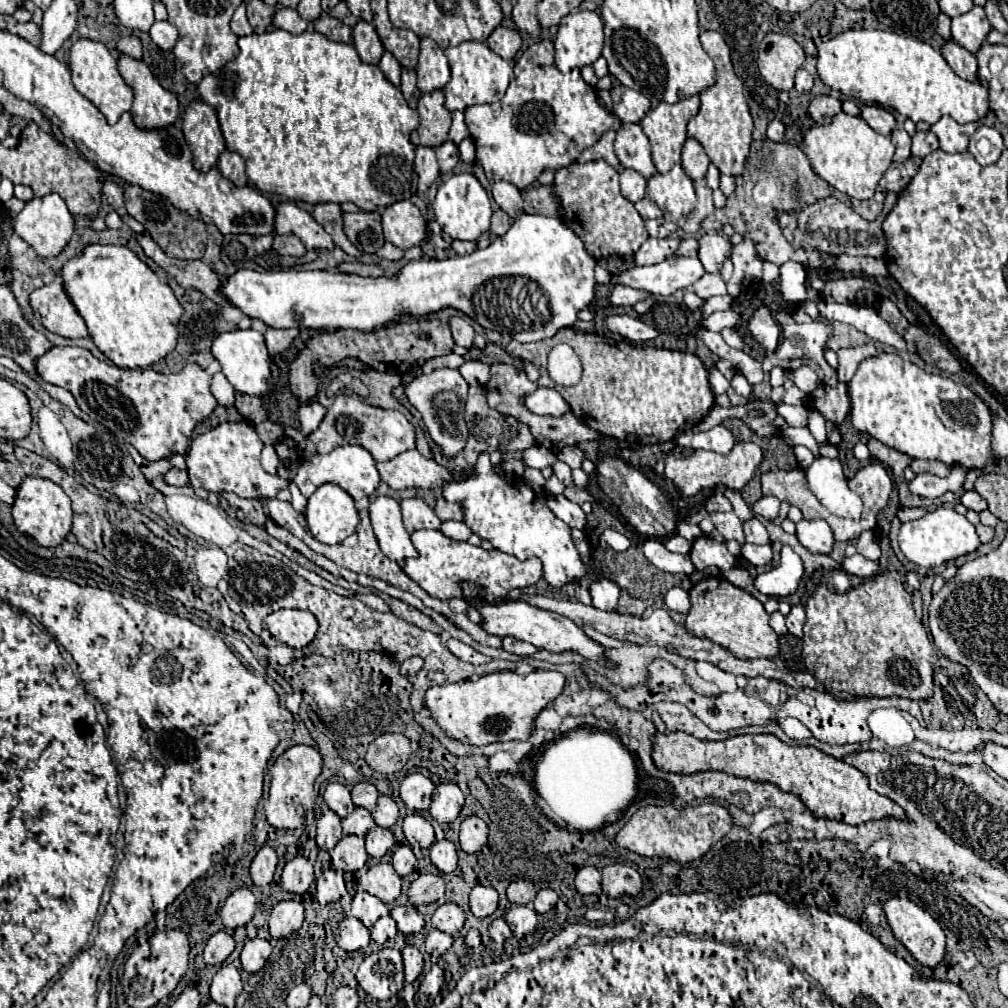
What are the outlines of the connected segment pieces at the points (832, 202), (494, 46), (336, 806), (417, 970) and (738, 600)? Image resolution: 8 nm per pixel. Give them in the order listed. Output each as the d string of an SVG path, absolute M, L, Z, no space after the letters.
M835 196L823 198L811 206L807 206L801 214L781 214L779 216L779 224L783 228L783 234L787 236L787 240L793 246L801 246L801 248L813 248L819 252L827 252L833 256L883 256L887 250L887 242L885 242L885 234L881 230L881 222L883 216L879 216L873 222L863 220L857 212L851 210L851 206L843 204L841 200L837 200Z
M497 26L491 36L487 38L487 46L499 54L503 60L513 60L517 50L521 48L521 36L517 30L513 28L505 28L505 26Z
M339 782L329 784L329 786L325 788L323 798L325 798L327 806L329 806L339 818L345 818L347 814L351 814L351 812L355 810L349 790L347 790L343 784L339 784Z
M415 946L403 948L403 966L405 966L405 982L413 982L423 972L423 954Z
M703 578L689 590L691 608L685 616L683 628L695 638L707 638L729 650L735 658L775 658L779 654L779 636L769 626L769 614L763 604L749 592L733 586L723 578Z

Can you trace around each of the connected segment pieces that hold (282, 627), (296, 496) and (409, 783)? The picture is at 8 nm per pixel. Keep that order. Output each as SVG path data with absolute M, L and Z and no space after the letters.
M277 610L265 618L265 626L279 642L289 644L291 648L303 648L315 638L319 622L315 622L311 612Z
M291 482L289 484L289 490L291 490L291 496L293 496L293 500L291 500L291 504L293 504L293 508L297 510L297 512L305 512L305 506L307 506L307 498L299 492L299 488Z
M409 774L401 782L401 800L409 810L427 810L433 788L433 782L423 774Z

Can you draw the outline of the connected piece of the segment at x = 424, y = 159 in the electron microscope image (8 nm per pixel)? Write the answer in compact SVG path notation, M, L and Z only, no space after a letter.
M419 146L415 150L415 172L419 176L417 190L421 194L439 178L439 166L437 166L437 158L435 158L435 148Z

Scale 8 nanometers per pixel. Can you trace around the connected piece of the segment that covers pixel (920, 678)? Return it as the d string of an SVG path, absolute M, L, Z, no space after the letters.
M879 574L845 594L831 592L821 584L807 600L805 612L803 662L827 690L847 696L931 698L935 652L915 616L901 574Z

